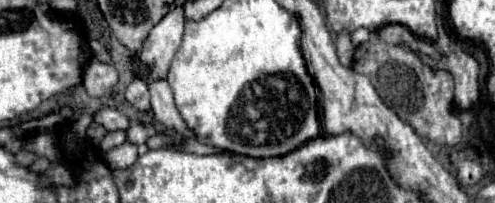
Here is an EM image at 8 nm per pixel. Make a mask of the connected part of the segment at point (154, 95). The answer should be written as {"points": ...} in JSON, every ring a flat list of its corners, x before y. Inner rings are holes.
{"points":[[142,79,150,87,150,101,152,101,152,111,156,121,160,121,166,129,176,131,178,135,192,135,192,131,186,127,182,121,176,105,174,105,174,95,166,79]]}

